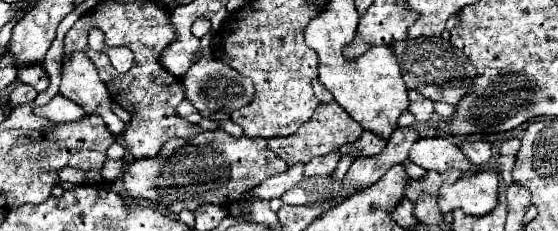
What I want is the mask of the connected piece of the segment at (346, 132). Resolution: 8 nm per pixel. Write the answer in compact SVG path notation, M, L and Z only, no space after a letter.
M330 102L330 104L318 104L314 116L302 124L298 128L296 134L292 136L284 136L284 138L272 138L268 140L268 148L272 152L276 152L288 166L294 166L296 162L310 162L312 158L316 156L324 156L324 154L330 154L334 150L338 150L342 144L348 144L348 142L354 142L360 138L364 130L360 128L360 124L348 116L348 112L344 108L340 108L336 102Z

